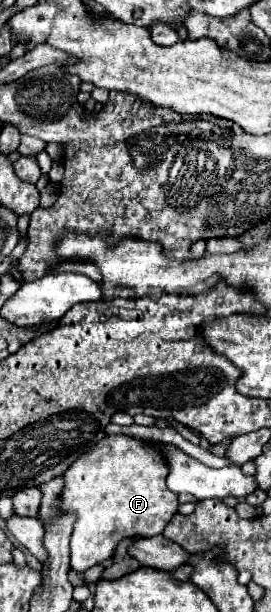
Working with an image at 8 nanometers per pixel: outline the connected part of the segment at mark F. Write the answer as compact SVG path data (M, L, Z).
M113 434L99 440L85 456L77 458L75 464L65 472L65 490L61 496L61 510L75 512L77 522L71 536L71 568L75 572L85 572L87 568L109 560L115 552L115 546L123 538L131 536L155 536L161 534L167 522L177 514L177 494L165 488L165 458L157 448L145 446L145 440L133 438L127 434Z

